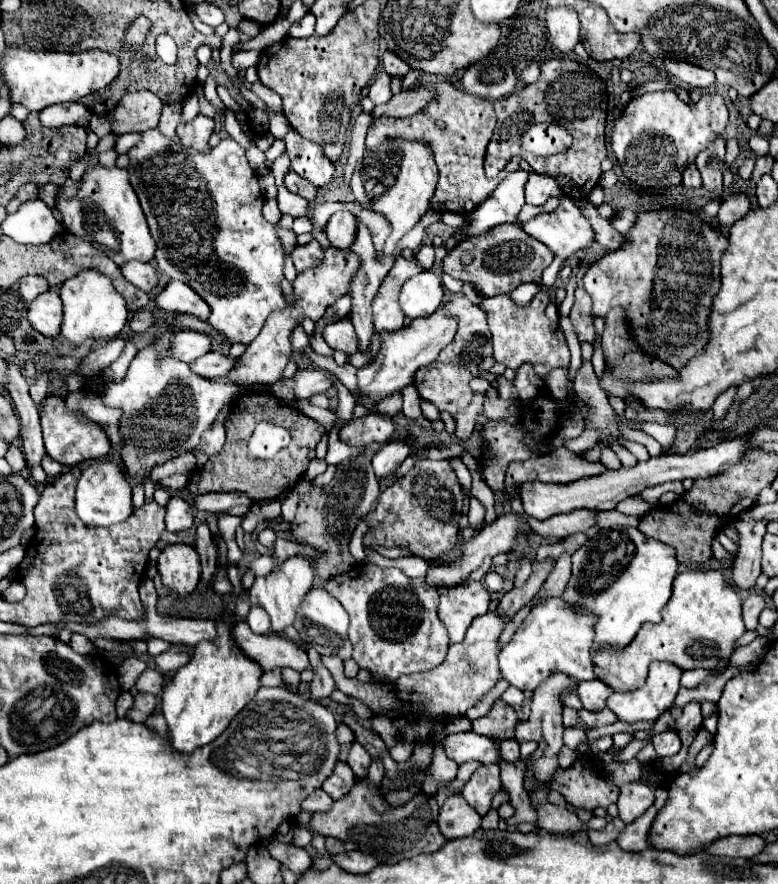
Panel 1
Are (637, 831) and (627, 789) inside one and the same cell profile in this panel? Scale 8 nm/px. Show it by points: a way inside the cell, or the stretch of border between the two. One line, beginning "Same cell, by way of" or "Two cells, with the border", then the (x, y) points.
Two cells, with the border (625, 825), (631, 824), (640, 816), (643, 816), (644, 812), (648, 811), (648, 808), (652, 807), (652, 804), (655, 800), (655, 791)

